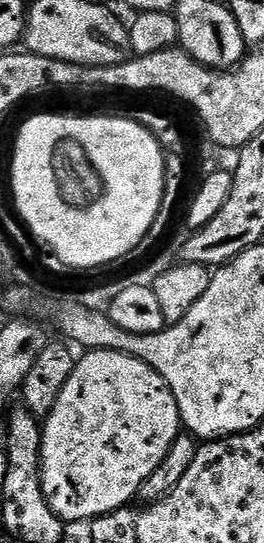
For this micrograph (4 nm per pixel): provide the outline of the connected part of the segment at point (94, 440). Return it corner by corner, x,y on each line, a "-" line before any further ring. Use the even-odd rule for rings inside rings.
92,349
77,358
56,407
42,425
42,490
48,507
63,522
89,523
96,517
127,508
137,498
142,484
160,467
168,447
183,428
178,404
164,379
148,363
111,349

